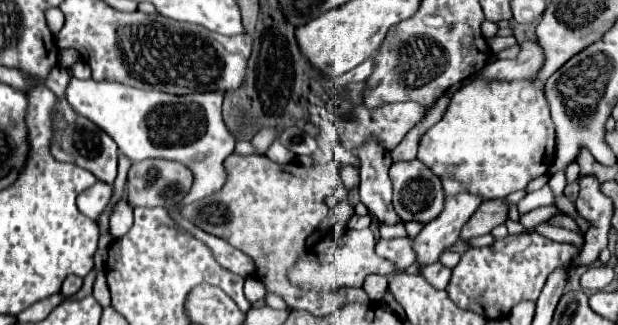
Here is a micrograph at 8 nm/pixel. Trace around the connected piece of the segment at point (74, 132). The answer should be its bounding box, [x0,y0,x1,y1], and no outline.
[43,65,117,185]

